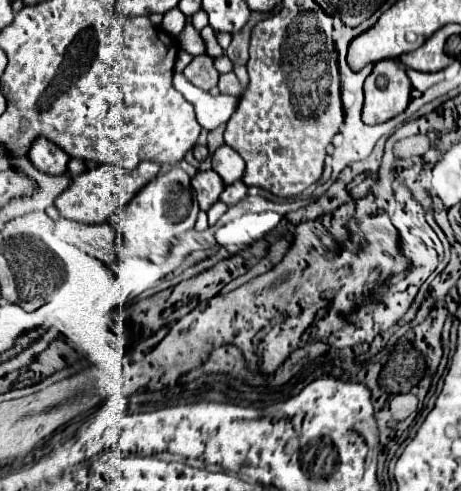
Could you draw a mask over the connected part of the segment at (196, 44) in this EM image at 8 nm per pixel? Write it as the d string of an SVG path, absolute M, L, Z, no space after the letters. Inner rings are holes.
M188 18L188 24L186 24L184 32L178 36L178 42L184 46L184 50L188 54L202 54L204 52L204 40L200 40L200 34L192 28L190 18Z

